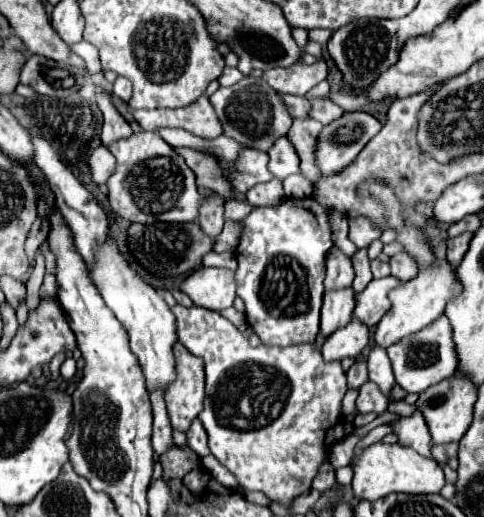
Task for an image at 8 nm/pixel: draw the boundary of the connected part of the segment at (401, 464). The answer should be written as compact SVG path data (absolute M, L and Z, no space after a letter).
M377 442L363 450L363 454L353 464L353 494L357 500L379 500L391 492L405 494L439 494L445 486L443 468L433 458L423 458L411 448L399 444Z

